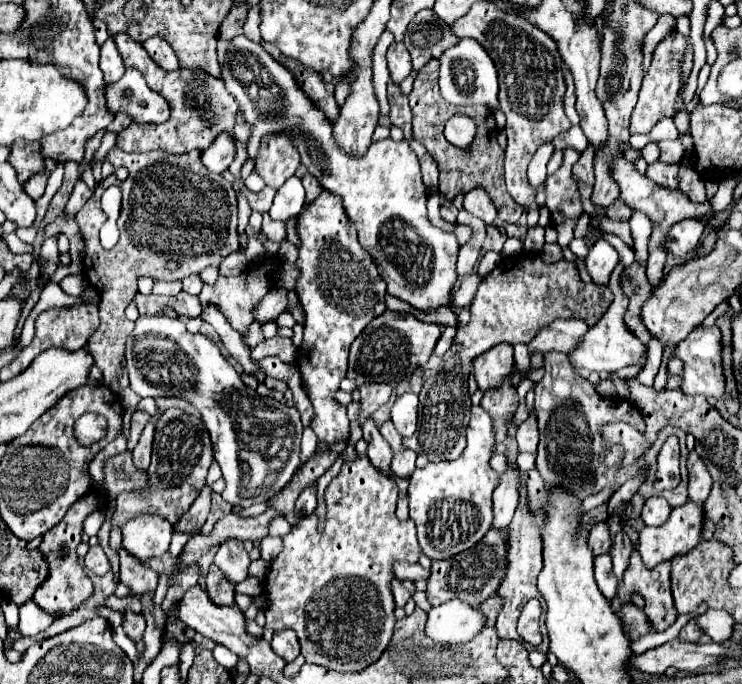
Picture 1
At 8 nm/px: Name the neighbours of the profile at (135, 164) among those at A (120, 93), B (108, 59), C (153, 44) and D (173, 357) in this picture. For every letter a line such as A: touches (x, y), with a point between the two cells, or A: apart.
A: apart
B: apart
C: apart
D: touches (126, 341)

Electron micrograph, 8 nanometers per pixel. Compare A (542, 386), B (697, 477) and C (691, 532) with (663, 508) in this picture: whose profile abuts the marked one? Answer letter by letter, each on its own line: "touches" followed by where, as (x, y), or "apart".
A: touches (663, 497)
B: apart
C: touches (663, 523)

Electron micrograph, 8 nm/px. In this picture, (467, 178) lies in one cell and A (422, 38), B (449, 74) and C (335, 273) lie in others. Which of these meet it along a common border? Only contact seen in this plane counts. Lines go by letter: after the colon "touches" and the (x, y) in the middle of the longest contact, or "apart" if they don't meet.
A: touches (428, 61)
B: touches (449, 101)
C: apart

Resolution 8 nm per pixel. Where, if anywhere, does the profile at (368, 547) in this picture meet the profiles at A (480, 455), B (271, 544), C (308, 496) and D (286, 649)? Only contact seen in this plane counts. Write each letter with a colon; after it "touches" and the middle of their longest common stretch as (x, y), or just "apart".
A: touches (416, 534)
B: touches (278, 552)
C: touches (307, 515)
D: touches (295, 634)

